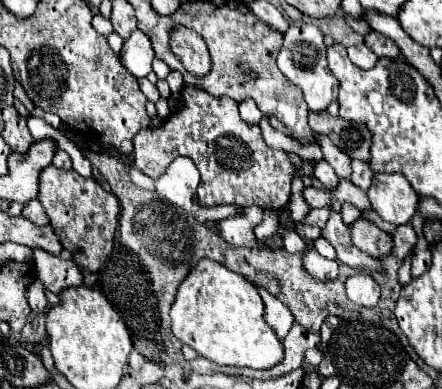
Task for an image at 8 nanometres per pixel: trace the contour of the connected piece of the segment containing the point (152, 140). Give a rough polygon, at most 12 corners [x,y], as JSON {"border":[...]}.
{"border":[[185,87],[181,111],[135,137],[157,179],[197,163],[201,207],[279,211],[295,165],[237,101]]}

